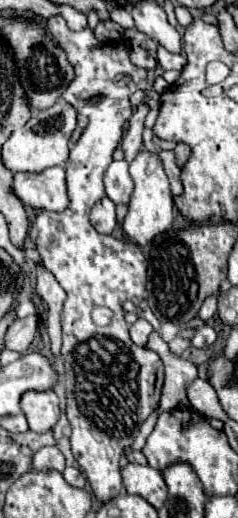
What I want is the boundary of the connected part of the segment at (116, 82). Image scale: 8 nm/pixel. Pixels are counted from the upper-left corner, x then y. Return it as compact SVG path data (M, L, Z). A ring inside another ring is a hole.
M50 16L46 20L46 32L56 42L58 48L66 52L66 58L70 66L74 68L74 80L64 90L62 98L68 100L78 114L88 116L88 126L84 128L80 140L72 146L70 158L66 162L66 182L68 182L68 196L70 206L66 212L46 212L38 210L36 220L30 228L30 238L36 242L38 252L42 256L44 268L50 270L60 286L66 290L66 302L64 310L60 314L62 324L62 356L64 356L64 384L66 384L66 416L72 426L72 454L80 468L84 470L94 496L100 502L108 502L122 490L122 478L120 478L120 454L126 446L132 446L134 438L140 432L140 426L144 420L156 410L160 394L162 394L162 382L164 382L164 364L160 356L148 348L136 346L128 336L128 324L124 322L122 302L140 302L144 298L144 286L146 286L146 260L140 248L132 242L118 240L108 234L100 234L92 228L88 216L92 206L104 196L104 172L108 164L112 162L112 152L122 140L124 122L132 116L130 96L136 90L144 90L148 84L148 72L144 68L138 68L130 62L130 46L126 40L98 40L94 36L94 30L86 26L80 32L72 32L62 16ZM94 306L106 306L114 312L114 318L108 326L96 326L90 318L90 312Z

